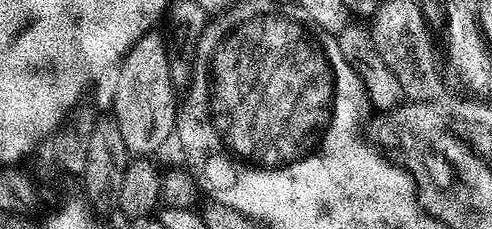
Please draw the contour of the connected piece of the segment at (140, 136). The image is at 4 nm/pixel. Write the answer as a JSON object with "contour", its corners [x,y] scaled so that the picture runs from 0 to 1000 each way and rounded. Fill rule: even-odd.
{"contour":[[[317,140],[285,162],[244,275],[234,341],[236,393],[224,472],[236,489],[232,520],[238,572],[246,581],[258,668],[268,681],[309,681],[348,585],[352,598],[362,550],[362,445],[350,432],[354,354],[341,293],[335,170],[325,170]]]}

